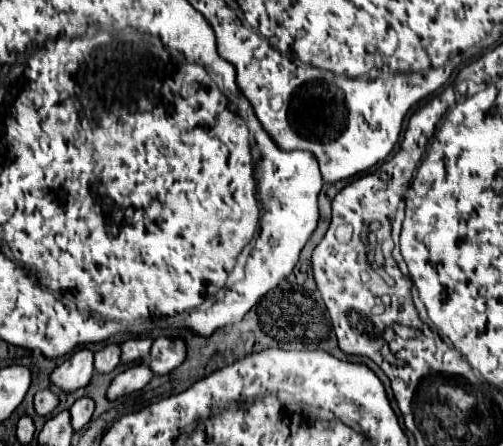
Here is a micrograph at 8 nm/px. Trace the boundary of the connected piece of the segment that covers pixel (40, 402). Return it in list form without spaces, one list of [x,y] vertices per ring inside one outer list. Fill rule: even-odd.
[[[42,389],[42,391],[38,391],[38,393],[34,395],[34,409],[36,409],[36,413],[40,413],[40,415],[52,413],[52,411],[58,407],[58,403],[60,403],[60,397],[58,397],[58,393],[52,391],[52,389]]]

